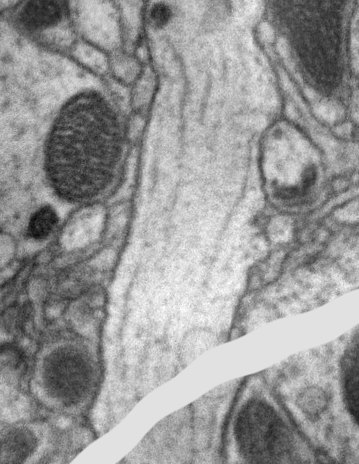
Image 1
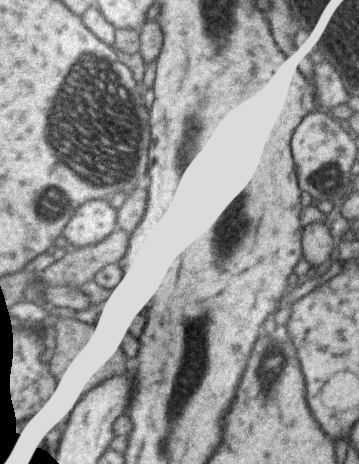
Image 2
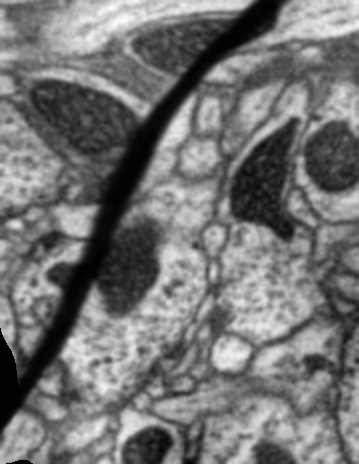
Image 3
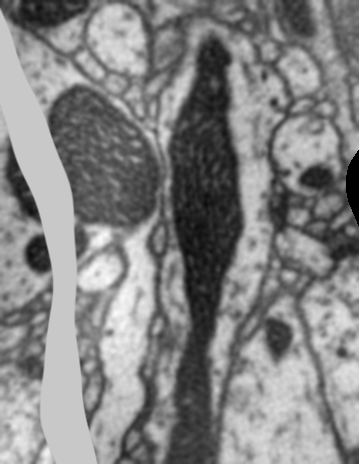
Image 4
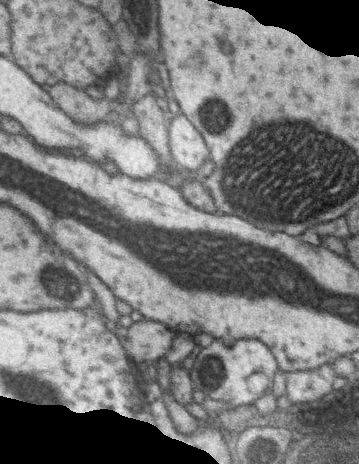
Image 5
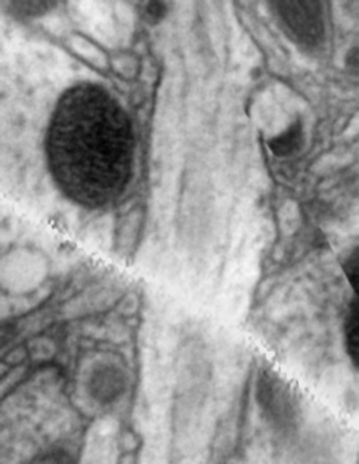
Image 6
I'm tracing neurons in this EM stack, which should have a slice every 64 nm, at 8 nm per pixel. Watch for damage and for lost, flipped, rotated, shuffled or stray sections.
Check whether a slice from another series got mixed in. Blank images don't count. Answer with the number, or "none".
3

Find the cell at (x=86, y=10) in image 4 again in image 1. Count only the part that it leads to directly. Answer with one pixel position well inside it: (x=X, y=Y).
(x=42, y=17)

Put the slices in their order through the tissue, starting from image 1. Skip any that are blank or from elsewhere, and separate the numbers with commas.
1, 6, 2, 5, 4

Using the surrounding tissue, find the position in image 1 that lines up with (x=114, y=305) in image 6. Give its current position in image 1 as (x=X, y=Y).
(x=80, y=294)

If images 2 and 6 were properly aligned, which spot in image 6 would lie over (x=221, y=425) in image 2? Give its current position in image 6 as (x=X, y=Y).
(x=224, y=428)

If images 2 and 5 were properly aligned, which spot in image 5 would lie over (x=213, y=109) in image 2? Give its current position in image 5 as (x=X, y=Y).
(x=279, y=295)

